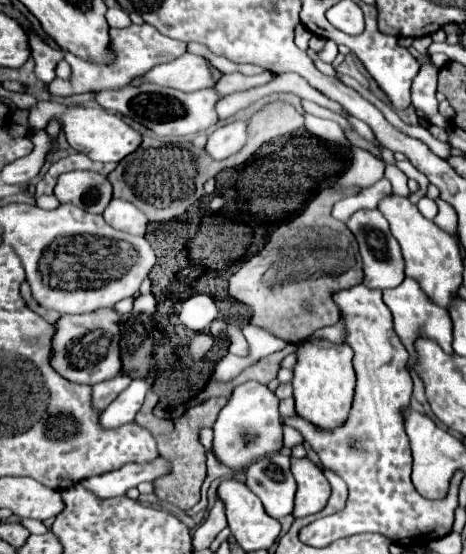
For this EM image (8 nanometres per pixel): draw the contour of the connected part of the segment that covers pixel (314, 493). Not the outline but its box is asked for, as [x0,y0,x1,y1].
[292,457,330,519]

